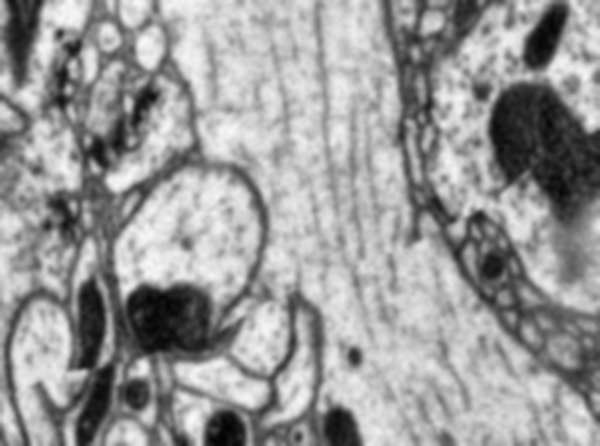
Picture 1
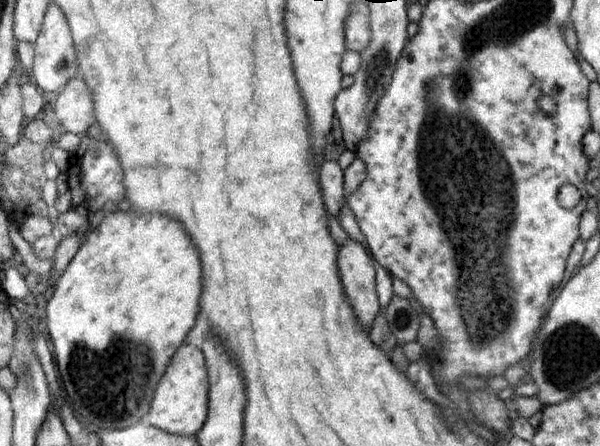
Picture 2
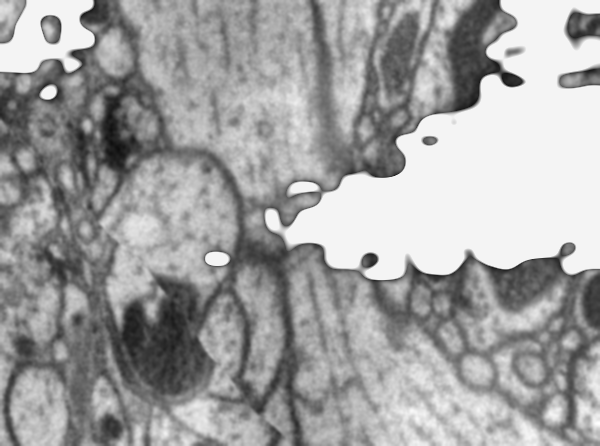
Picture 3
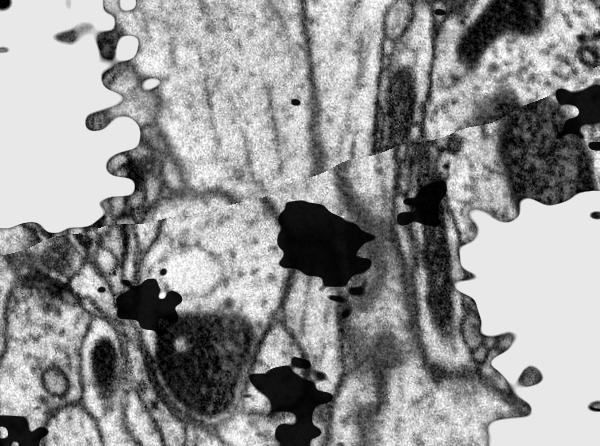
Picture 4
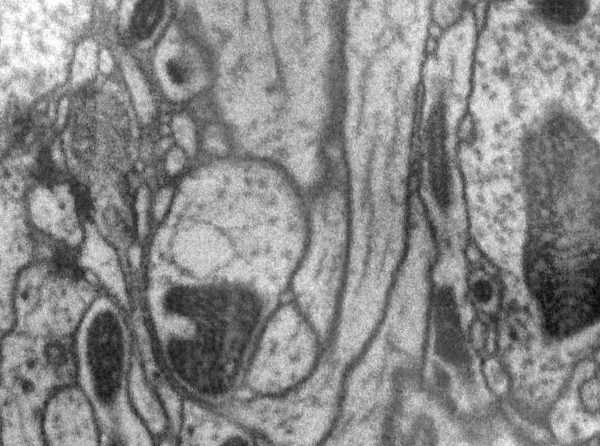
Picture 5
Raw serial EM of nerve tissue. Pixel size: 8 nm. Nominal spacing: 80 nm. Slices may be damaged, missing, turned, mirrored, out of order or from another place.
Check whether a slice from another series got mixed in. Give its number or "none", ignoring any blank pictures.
none

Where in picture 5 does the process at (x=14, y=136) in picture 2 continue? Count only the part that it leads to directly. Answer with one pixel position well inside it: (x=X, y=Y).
(x=86, y=66)

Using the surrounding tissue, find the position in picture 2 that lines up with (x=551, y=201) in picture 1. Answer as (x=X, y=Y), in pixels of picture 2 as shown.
(x=458, y=246)

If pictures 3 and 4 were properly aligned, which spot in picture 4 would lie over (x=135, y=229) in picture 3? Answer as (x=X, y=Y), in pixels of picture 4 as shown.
(x=180, y=274)

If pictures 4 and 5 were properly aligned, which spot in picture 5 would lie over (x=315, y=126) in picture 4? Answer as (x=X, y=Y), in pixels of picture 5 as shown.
(x=355, y=104)

